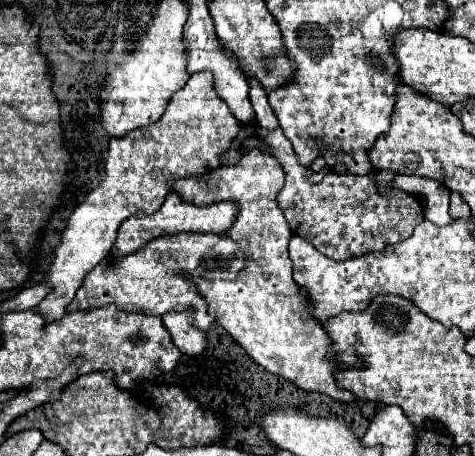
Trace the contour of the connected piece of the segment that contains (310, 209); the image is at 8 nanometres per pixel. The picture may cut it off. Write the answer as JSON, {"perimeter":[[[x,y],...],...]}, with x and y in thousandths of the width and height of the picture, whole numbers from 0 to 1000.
{"perimeter":[[[509,272],[501,298],[484,311],[484,325],[463,342],[463,364],[501,360],[505,346],[535,325],[577,342],[598,368],[602,395],[585,421],[585,452],[598,465],[598,478],[606,482],[615,509],[648,526],[691,566],[733,570],[787,548],[808,548],[817,535],[859,522],[867,513],[867,500],[893,482],[888,452],[867,425],[838,412],[796,421],[796,404],[787,404],[787,395],[775,386],[682,386],[678,399],[653,404],[644,364],[627,355],[615,311],[598,298],[589,276],[581,285],[564,285],[547,272]]]}

